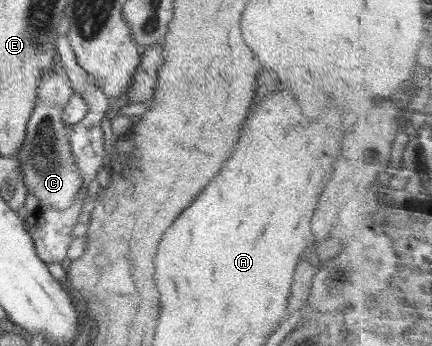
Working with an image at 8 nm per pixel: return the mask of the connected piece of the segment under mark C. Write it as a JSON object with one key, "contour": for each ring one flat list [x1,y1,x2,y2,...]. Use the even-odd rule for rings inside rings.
{"contour":[[52,69,44,71,38,83,38,99,26,126,26,136,16,152,20,165,20,175,27,192,34,195,42,206,69,209,75,203,83,187,82,174,74,162,70,150,69,134,71,126,62,120,66,104,74,93,66,75]]}

